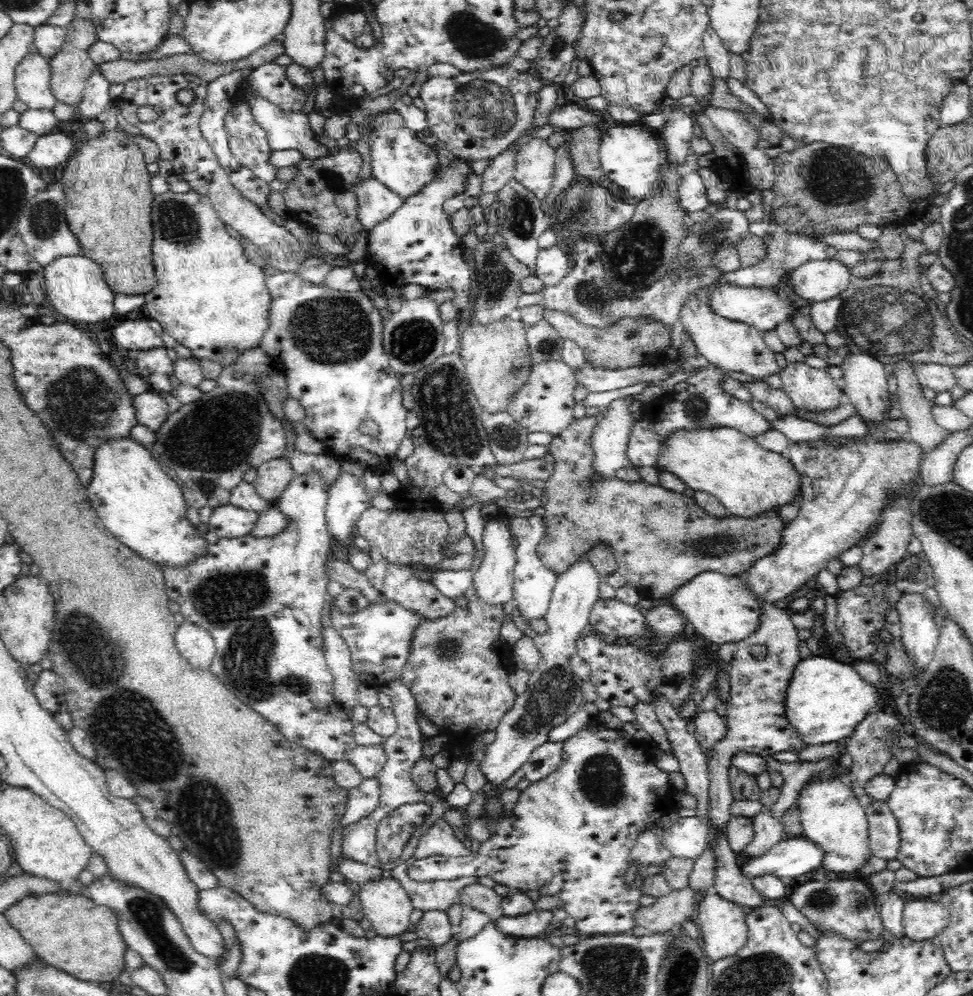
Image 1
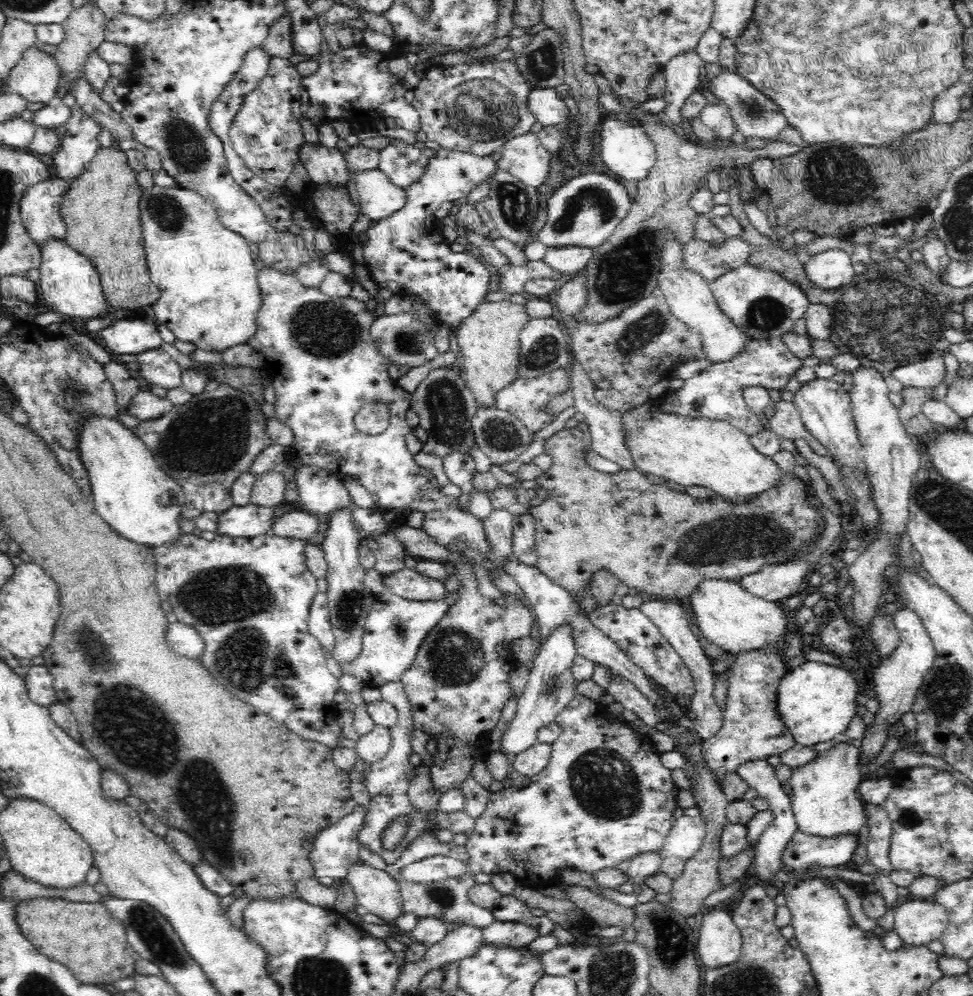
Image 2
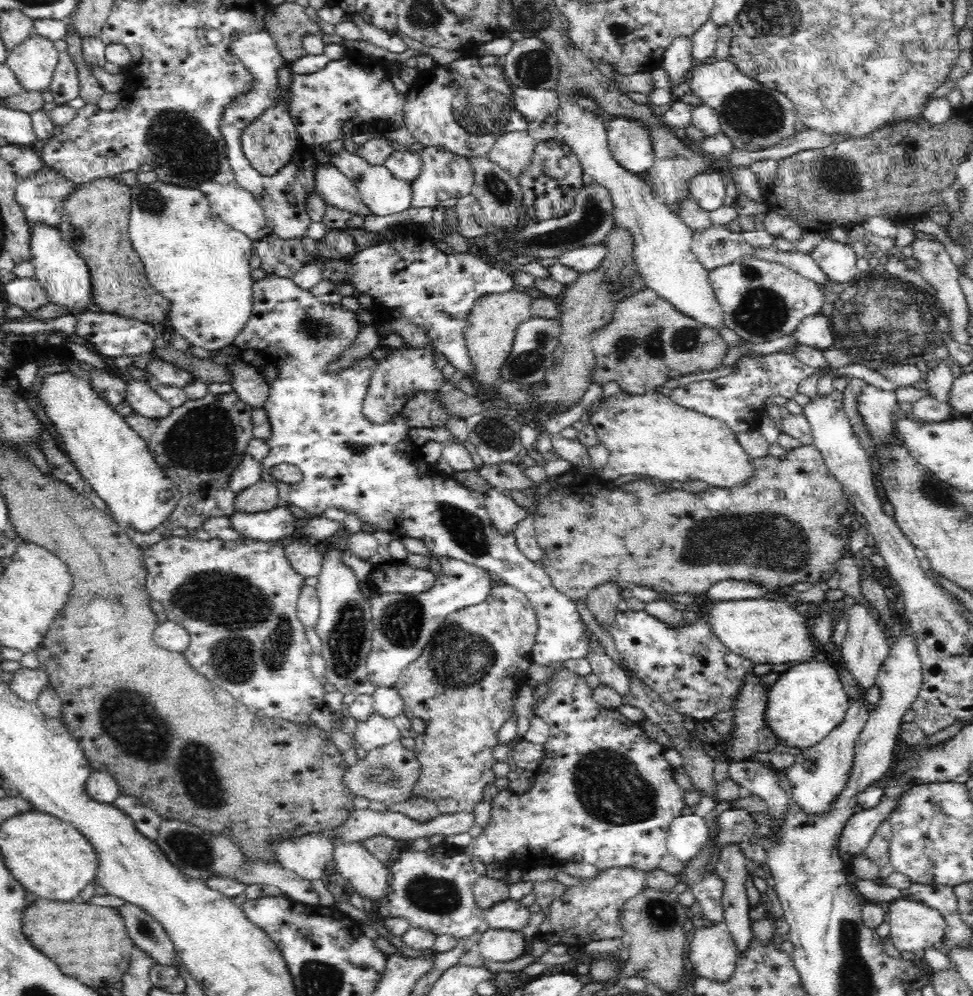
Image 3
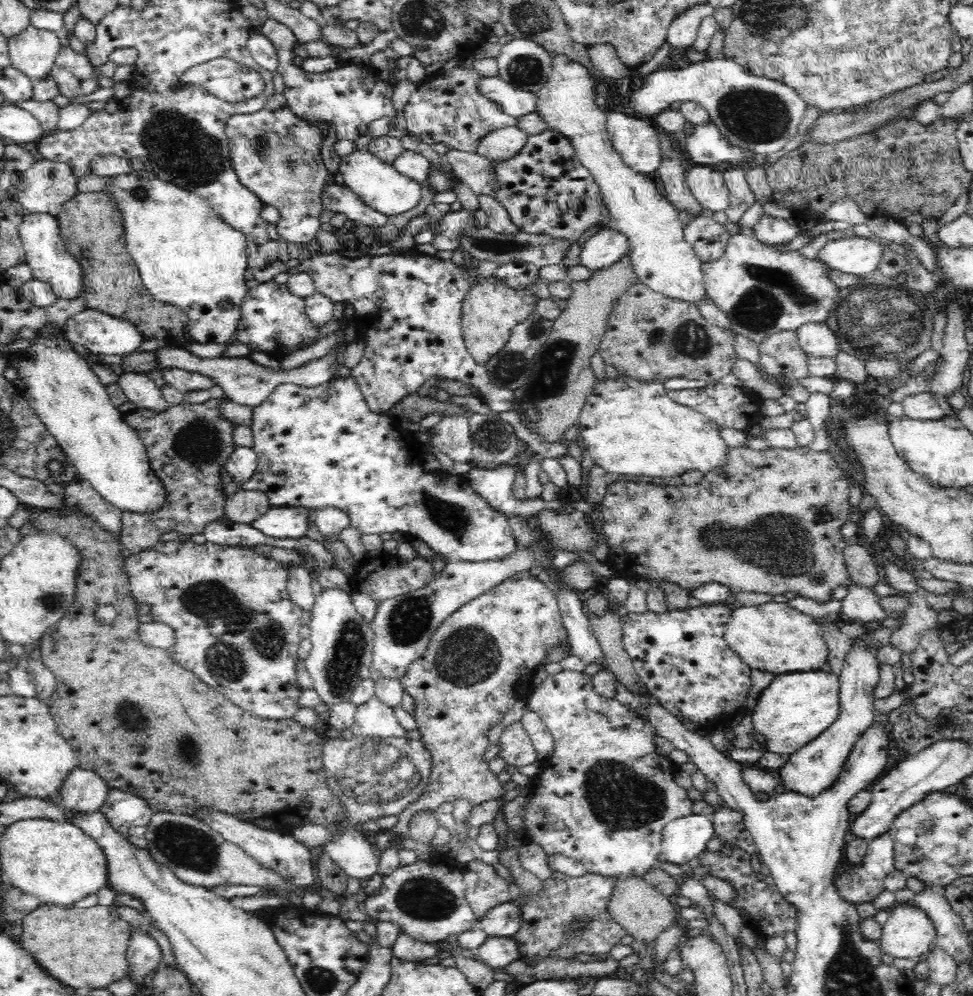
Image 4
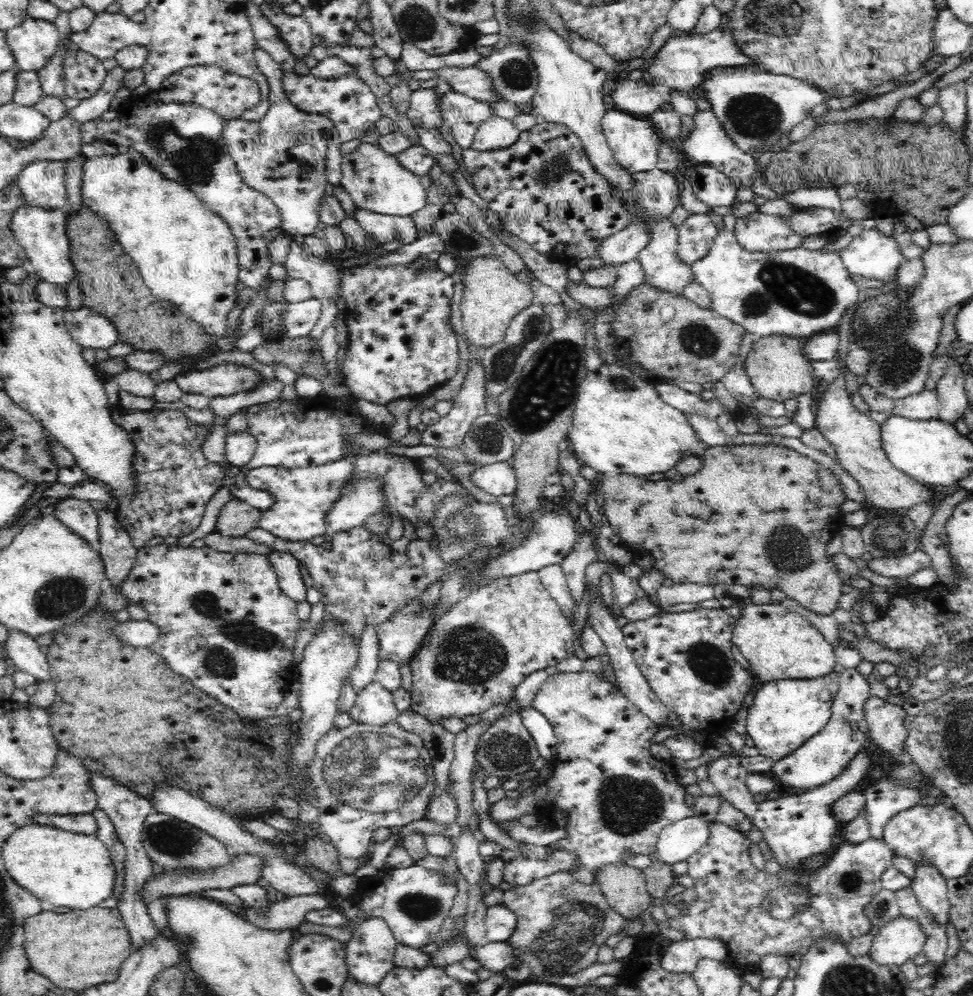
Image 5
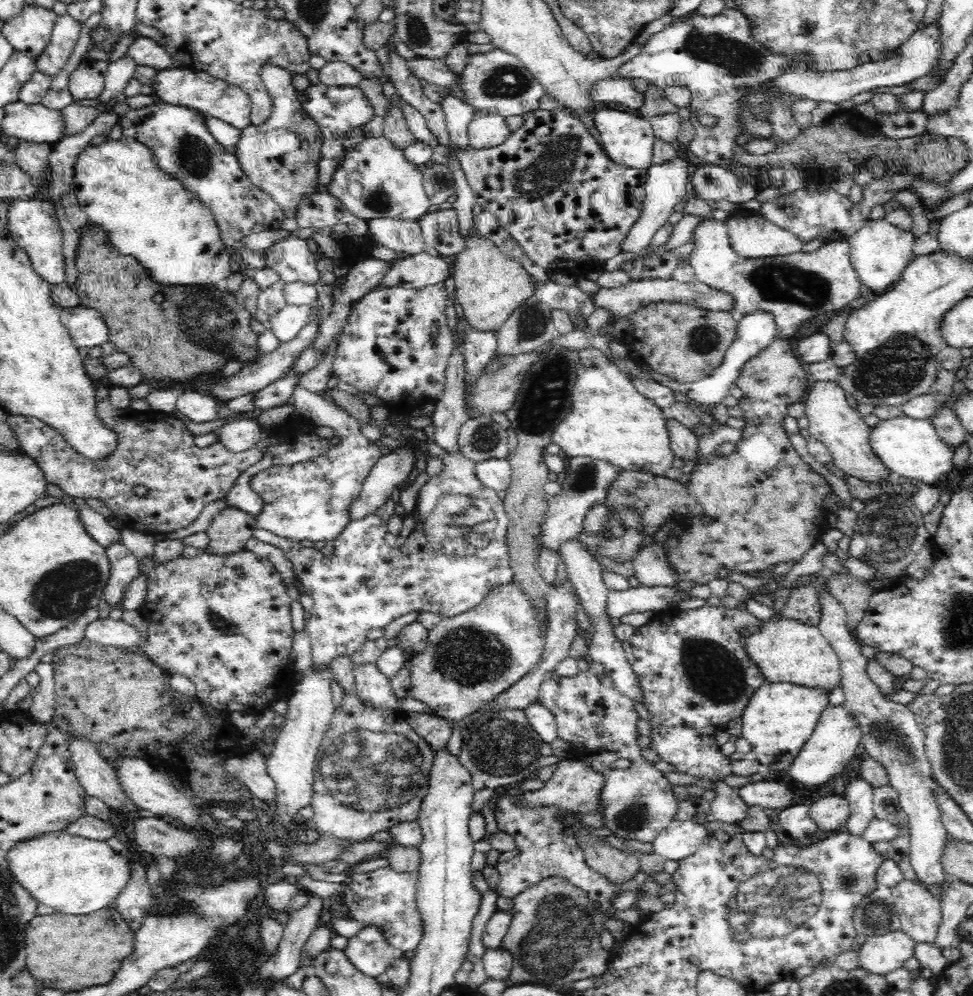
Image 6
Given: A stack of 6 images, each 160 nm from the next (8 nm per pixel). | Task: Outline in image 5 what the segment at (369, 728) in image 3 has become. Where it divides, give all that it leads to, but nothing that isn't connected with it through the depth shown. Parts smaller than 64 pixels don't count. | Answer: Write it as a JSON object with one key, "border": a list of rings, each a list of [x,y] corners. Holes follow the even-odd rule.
{"border":[[[376,681],[370,682],[357,693],[356,702],[349,710],[354,723],[376,726],[384,726],[397,720],[398,714],[392,693]]]}

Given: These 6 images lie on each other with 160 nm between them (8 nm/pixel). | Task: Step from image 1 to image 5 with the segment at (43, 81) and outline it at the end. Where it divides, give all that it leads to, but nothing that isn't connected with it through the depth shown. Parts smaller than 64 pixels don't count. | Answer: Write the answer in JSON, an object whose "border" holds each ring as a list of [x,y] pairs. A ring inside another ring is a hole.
{"border":[[[27,17],[22,24],[8,30],[5,38],[16,60],[16,66],[20,71],[40,71],[57,54],[60,48],[60,32],[56,24],[51,21],[36,20]]]}

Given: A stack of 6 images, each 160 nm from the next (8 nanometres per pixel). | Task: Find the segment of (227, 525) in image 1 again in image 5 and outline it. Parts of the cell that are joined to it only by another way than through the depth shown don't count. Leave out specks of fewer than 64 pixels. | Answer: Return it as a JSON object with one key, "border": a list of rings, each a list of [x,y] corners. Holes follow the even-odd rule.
{"border":[[[351,457],[307,468],[261,467],[249,470],[247,484],[273,495],[274,504],[261,515],[259,528],[291,542],[310,541],[315,536],[324,536],[329,532],[326,525],[328,510],[345,494],[344,488],[352,480],[354,472],[356,466]]]}

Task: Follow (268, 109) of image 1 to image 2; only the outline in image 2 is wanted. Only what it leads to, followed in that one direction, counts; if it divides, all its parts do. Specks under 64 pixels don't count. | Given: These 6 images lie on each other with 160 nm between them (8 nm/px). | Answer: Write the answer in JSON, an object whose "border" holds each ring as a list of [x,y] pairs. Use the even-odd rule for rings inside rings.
{"border":[[[303,142],[299,146],[299,162],[309,174],[310,181],[330,187],[344,187],[352,179],[347,171],[343,152],[327,148],[322,143]]]}

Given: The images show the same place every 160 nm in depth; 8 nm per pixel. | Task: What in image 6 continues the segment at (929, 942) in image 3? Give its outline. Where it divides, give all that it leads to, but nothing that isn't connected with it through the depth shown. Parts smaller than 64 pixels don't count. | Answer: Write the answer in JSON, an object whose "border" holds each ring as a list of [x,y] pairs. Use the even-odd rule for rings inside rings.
{"border":[[[900,930],[870,934],[859,949],[859,966],[865,972],[885,976],[914,957],[917,942]]]}

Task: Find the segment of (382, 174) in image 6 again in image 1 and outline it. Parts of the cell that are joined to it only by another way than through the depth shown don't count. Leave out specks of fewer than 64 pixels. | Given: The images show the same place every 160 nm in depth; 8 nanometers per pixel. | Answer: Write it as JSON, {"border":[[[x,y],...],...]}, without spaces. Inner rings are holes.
{"border":[[[373,176],[360,180],[355,185],[355,194],[359,204],[357,217],[361,222],[363,233],[392,216],[403,203],[403,198]]]}

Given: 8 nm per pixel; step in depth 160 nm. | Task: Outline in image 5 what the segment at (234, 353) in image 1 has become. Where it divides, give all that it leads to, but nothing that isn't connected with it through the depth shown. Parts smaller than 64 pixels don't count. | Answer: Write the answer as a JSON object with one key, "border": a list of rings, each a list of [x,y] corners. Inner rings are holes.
{"border":[[[131,149],[125,155],[118,153],[86,158],[81,189],[83,204],[108,222],[124,252],[133,258],[152,296],[174,304],[174,308],[200,323],[204,332],[211,336],[224,336],[228,328],[228,314],[236,304],[240,271],[236,237],[225,219],[208,210],[189,187],[168,180],[152,168],[141,154]]]}

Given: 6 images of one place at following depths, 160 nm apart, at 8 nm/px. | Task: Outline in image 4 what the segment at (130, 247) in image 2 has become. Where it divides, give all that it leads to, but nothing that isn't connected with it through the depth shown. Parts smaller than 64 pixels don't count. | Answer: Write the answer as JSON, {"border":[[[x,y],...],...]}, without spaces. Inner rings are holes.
{"border":[[[77,193],[64,203],[56,217],[68,252],[76,257],[83,269],[81,296],[86,308],[132,322],[144,340],[154,337],[162,347],[184,348],[190,340],[186,334],[188,316],[177,306],[156,300],[144,286],[139,269],[127,251],[120,207],[112,201],[110,193]]]}

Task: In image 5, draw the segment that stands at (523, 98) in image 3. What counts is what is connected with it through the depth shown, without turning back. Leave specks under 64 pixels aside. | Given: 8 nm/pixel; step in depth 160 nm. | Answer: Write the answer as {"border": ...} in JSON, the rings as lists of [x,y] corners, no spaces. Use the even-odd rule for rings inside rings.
{"border":[[[445,67],[435,71],[436,78],[449,82],[452,89],[482,102],[500,102],[492,78],[476,67]]]}

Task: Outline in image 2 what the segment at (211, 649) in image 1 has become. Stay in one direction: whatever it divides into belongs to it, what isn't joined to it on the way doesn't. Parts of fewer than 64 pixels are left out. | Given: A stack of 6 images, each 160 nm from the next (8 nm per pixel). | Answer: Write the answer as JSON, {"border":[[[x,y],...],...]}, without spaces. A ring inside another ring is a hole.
{"border":[[[180,621],[170,623],[166,630],[166,643],[176,654],[189,659],[199,659],[204,652],[204,638],[194,627]]]}

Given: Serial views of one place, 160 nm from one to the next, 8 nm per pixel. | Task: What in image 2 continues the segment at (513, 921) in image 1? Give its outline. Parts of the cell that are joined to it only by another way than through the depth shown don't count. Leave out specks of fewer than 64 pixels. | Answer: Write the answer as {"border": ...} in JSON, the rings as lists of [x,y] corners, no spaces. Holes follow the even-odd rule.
{"border":[[[495,920],[482,929],[482,942],[496,948],[528,947],[535,938],[538,930],[521,922],[500,922]]]}

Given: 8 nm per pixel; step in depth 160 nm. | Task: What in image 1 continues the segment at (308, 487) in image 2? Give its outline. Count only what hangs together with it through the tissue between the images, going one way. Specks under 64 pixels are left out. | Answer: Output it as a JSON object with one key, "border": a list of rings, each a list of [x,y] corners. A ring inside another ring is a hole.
{"border":[[[257,346],[250,350],[240,353],[240,356],[232,362],[225,365],[217,378],[216,388],[213,391],[203,393],[200,400],[196,403],[182,405],[177,411],[171,412],[168,418],[155,432],[157,439],[151,445],[146,445],[161,470],[171,477],[172,480],[180,486],[184,499],[189,507],[195,509],[210,508],[212,510],[226,506],[232,490],[240,482],[243,482],[243,474],[249,469],[260,467],[268,459],[280,458],[286,456],[291,462],[293,472],[300,476],[317,472],[325,481],[325,490],[330,490],[332,484],[336,484],[336,478],[340,474],[339,461],[324,453],[308,454],[304,453],[293,445],[287,450],[288,442],[284,433],[283,423],[269,409],[266,399],[262,396],[256,382],[264,376],[275,372],[275,364],[272,357]]]}

